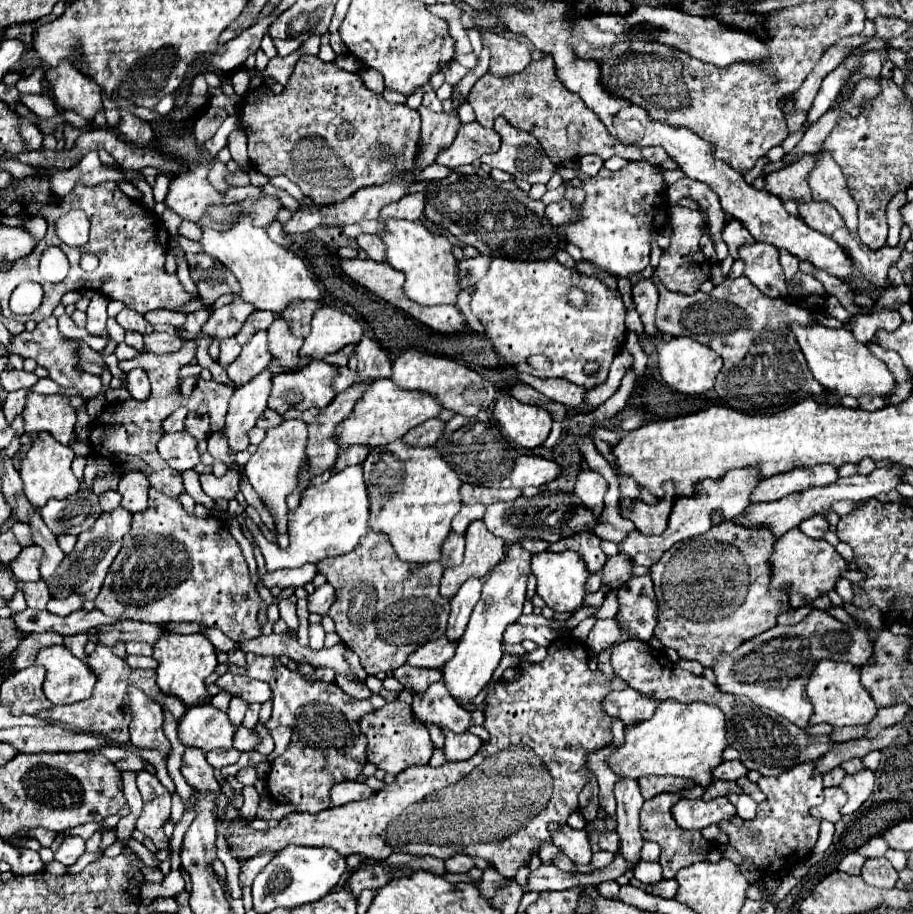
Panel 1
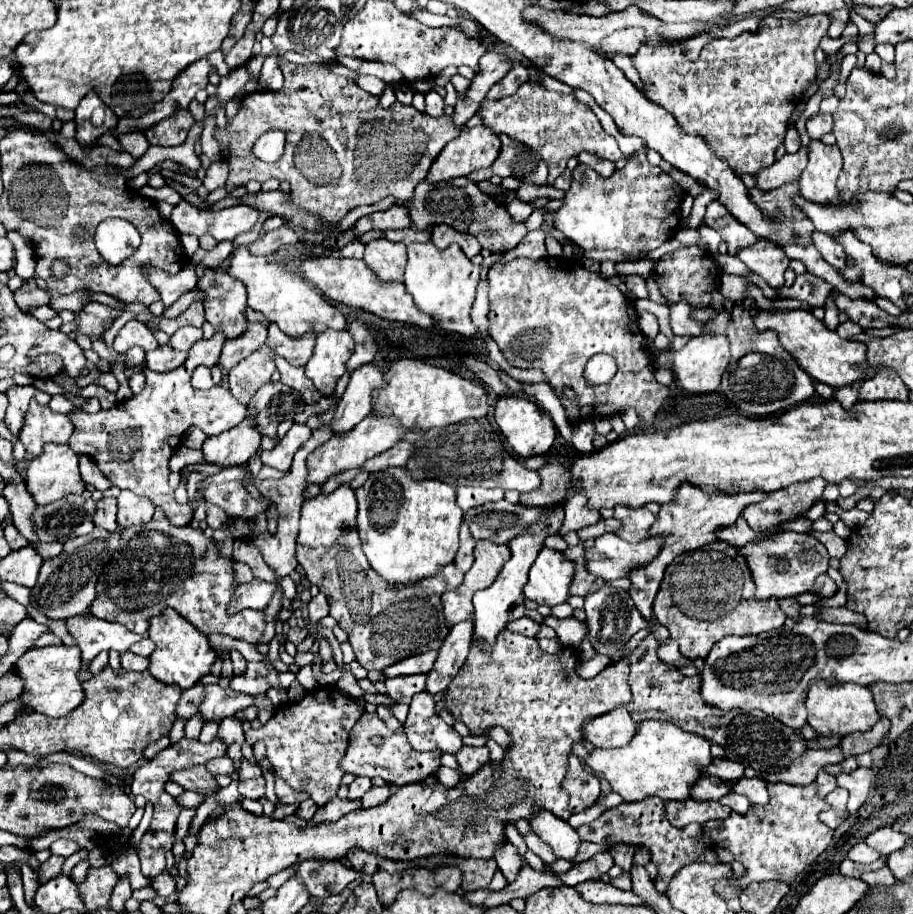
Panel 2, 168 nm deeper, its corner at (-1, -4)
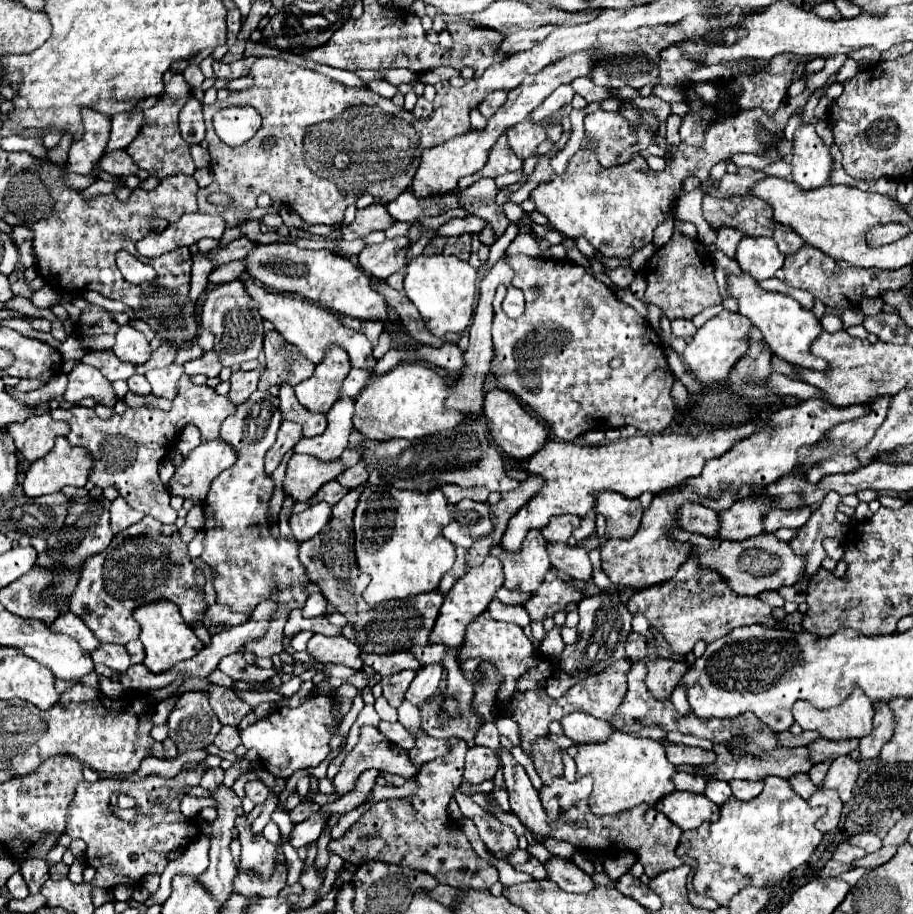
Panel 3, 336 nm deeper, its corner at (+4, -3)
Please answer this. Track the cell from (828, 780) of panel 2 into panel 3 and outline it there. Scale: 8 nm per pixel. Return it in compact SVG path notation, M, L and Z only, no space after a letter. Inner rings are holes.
M797 773L797 775L789 777L787 781L789 781L791 789L793 789L799 797L803 797L803 799L809 799L809 797L811 797L811 793L813 793L813 791L817 791L817 787L811 783L811 779L809 779L809 775L807 775L807 773Z

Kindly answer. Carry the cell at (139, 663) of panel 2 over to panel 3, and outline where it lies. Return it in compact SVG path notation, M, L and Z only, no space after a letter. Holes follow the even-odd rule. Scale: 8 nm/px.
M101 643L99 649L95 649L95 653L91 653L91 659L95 663L105 663L107 667L115 669L117 673L123 673L131 665L131 659L129 659L125 647L115 645L115 643Z

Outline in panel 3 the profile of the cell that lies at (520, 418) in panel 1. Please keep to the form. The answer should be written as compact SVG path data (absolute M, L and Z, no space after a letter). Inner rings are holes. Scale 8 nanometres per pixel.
M491 389L485 395L485 417L489 421L489 431L499 449L503 449L513 459L529 459L547 441L547 429L515 399L515 395L503 389Z

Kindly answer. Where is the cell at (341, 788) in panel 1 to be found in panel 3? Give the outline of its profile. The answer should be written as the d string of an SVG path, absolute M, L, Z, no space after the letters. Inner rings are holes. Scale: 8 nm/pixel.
M315 813L313 817L309 817L307 821L303 821L303 823L297 823L295 827L293 827L293 831L291 831L291 845L295 847L295 849L299 849L299 847L303 847L303 845L309 845L309 843L313 843L313 841L317 841L319 839L319 835L321 835L321 829L323 829L323 823L325 823L325 819L319 815L319 813Z

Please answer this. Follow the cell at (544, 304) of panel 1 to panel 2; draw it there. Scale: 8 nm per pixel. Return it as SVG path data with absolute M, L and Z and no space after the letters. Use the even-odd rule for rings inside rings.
M516 258L506 264L494 264L488 270L488 284L490 284L488 334L496 340L496 344L500 346L500 352L512 366L544 370L548 384L562 398L562 404L568 412L570 422L586 420L588 416L594 414L594 410L596 410L596 416L612 416L616 412L622 414L626 408L636 408L642 420L650 420L664 406L668 398L668 388L654 380L652 360L648 358L648 338L642 336L630 302L606 278L602 278L596 272L588 272L584 266L576 264L574 260ZM598 352L612 354L612 358L616 360L618 372L608 384L594 386L584 380L582 372L584 372L584 364ZM564 386L570 386L578 394L576 402L570 402L568 398L564 398L562 394Z

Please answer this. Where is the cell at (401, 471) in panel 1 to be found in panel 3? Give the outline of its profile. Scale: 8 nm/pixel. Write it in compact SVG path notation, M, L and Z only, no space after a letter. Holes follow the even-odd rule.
M365 485L353 521L357 567L371 577L363 591L371 607L389 599L407 599L435 591L441 577L455 563L455 545L441 535L441 527L451 523L451 511L439 489L427 493L399 489L377 493L373 485Z

